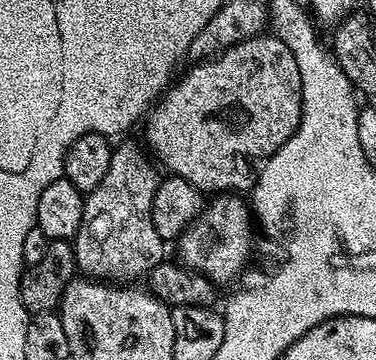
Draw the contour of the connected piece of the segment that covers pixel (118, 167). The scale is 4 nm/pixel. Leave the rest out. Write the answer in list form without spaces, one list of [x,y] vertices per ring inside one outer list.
[[[118,144],[111,155],[111,167],[107,167],[107,175],[103,175],[99,187],[85,194],[83,223],[79,223],[79,231],[71,244],[77,269],[85,272],[82,274],[86,278],[106,283],[133,283],[138,280],[136,277],[144,278],[149,270],[166,260],[167,242],[161,238],[159,231],[155,231],[155,219],[151,219],[151,207],[159,184],[159,169],[150,154],[138,145]]]

